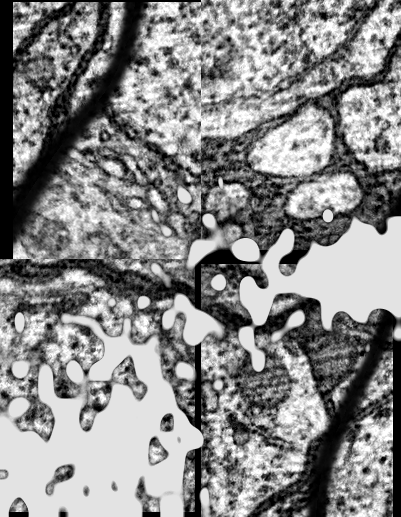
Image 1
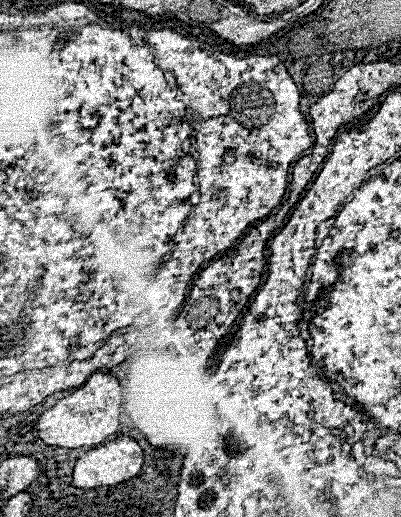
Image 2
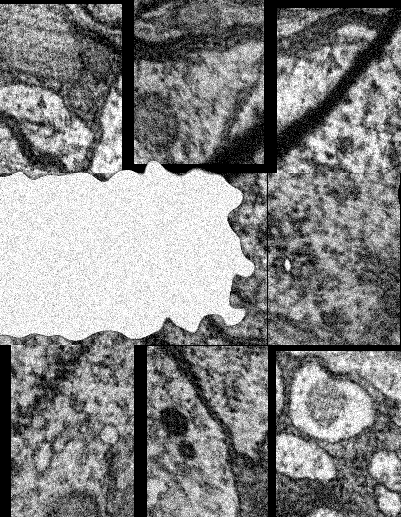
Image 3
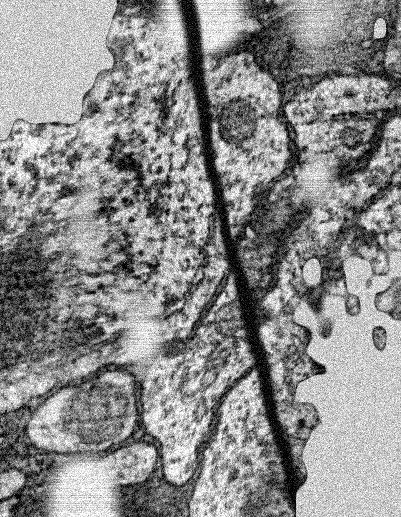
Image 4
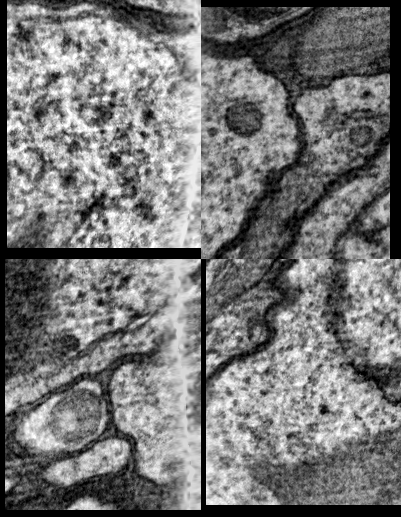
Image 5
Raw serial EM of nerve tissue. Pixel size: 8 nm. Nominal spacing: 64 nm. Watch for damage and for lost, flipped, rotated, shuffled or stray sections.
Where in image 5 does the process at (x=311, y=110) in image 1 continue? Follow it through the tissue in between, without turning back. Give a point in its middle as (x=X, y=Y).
(x=69, y=421)

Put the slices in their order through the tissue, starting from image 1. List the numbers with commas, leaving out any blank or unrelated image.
1, 2, 3, 4, 5

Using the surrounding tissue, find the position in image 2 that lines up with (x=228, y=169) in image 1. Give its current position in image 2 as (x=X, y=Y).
(x=25, y=440)

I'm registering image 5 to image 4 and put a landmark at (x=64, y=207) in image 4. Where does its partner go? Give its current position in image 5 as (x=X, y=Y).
(x=67, y=195)

